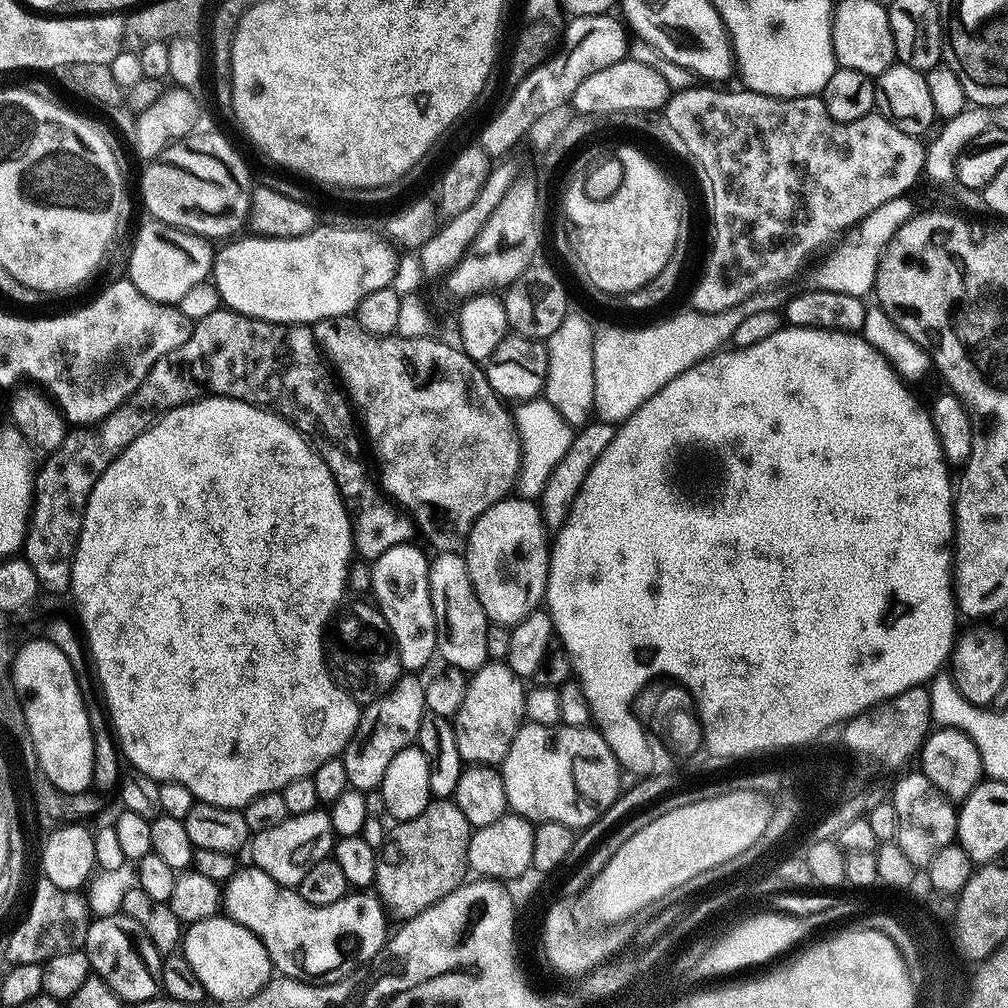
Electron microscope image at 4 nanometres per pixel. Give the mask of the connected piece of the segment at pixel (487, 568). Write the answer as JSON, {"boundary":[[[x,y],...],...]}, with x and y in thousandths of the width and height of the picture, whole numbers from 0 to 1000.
{"boundary":[[[501,494],[486,506],[482,506],[470,518],[464,538],[458,545],[462,562],[466,565],[466,577],[478,605],[489,619],[510,620],[518,617],[522,609],[533,606],[541,598],[544,586],[544,553],[546,551],[546,528],[540,523],[540,514],[532,496]]]}

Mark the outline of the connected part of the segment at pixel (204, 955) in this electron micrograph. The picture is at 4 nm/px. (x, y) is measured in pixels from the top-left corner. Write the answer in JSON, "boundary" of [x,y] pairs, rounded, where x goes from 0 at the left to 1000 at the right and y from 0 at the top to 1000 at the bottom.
{"boundary":[[[215,907],[200,915],[186,918],[181,929],[181,947],[188,954],[192,966],[200,974],[203,985],[226,998],[233,998],[238,992],[255,988],[261,980],[267,979],[272,968],[270,951],[264,946],[264,938],[244,919]]]}

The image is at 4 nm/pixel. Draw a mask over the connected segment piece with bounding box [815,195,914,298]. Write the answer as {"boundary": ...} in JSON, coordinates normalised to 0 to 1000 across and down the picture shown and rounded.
{"boundary":[[[900,193],[887,196],[871,208],[867,208],[859,217],[853,219],[848,226],[843,226],[837,232],[827,249],[817,260],[811,272],[809,281],[819,288],[827,288],[831,292],[860,295],[869,285],[869,273],[875,252],[879,244],[887,236],[892,226],[897,225],[900,218],[905,217],[907,203],[901,199]]]}

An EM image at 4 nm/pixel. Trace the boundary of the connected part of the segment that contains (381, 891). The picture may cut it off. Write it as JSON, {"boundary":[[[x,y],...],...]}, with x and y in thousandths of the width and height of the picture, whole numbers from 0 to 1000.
{"boundary":[[[448,792],[430,793],[415,812],[388,819],[381,838],[375,841],[371,885],[377,890],[382,906],[400,915],[419,907],[419,903],[431,899],[461,876],[460,868],[466,865],[464,844],[470,822]]]}

